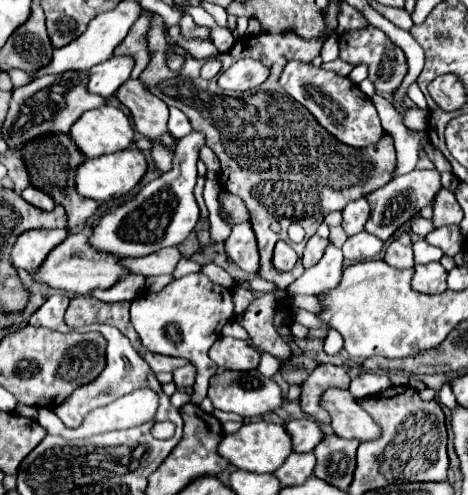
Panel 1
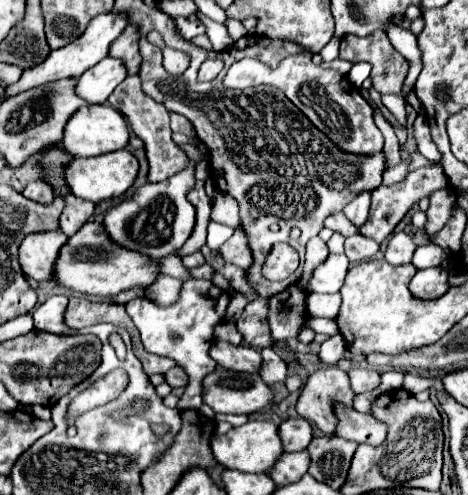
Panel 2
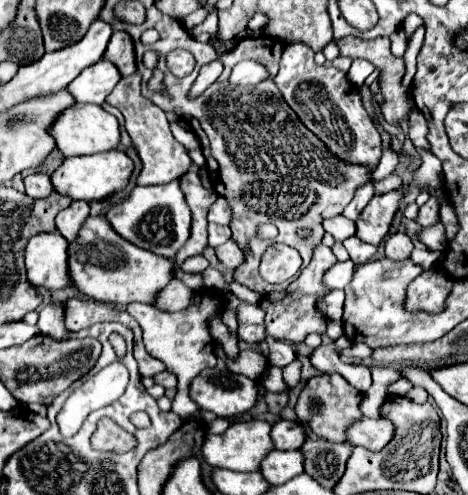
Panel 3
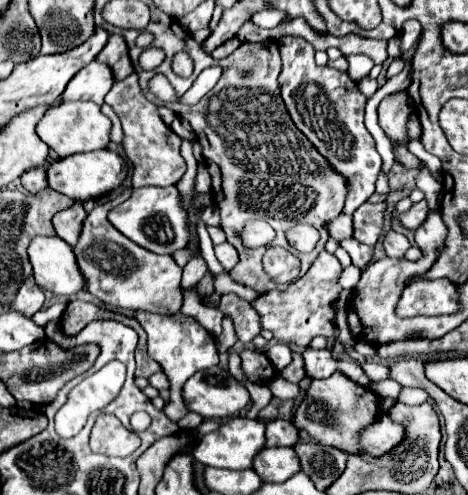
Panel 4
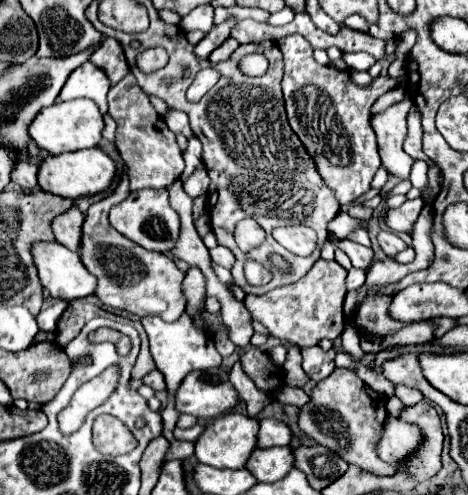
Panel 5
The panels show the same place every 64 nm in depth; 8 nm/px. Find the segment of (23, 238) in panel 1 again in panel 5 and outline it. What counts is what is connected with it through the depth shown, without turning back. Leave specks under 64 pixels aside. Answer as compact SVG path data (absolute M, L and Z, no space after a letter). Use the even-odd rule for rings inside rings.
M36 242L32 246L32 256L38 278L50 296L74 300L94 294L96 278L84 268L80 256L60 242Z

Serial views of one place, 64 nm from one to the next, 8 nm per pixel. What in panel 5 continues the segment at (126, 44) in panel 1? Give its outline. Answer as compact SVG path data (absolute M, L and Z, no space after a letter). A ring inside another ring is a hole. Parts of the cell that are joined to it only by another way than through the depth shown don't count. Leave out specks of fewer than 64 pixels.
M106 38L100 44L100 48L92 54L90 62L94 62L96 66L100 66L106 72L106 76L112 82L112 86L118 84L118 80L122 80L130 72L126 56L124 56L124 50L122 50L120 42L114 40L114 38Z

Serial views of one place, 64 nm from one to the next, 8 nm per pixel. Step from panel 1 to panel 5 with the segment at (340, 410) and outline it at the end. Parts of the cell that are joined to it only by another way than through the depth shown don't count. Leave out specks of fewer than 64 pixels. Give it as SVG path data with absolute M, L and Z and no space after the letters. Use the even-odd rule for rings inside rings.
M390 416L384 422L384 432L380 434L376 452L384 462L396 466L400 460L412 454L420 446L420 442L422 442L422 434L414 424Z

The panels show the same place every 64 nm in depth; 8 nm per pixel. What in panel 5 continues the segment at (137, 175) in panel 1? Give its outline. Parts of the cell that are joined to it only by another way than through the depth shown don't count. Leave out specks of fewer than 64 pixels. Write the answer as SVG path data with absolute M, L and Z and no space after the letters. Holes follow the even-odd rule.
M100 148L90 150L78 150L78 152L66 152L58 156L50 156L40 164L38 172L38 184L42 190L66 196L66 198L82 198L82 196L94 196L98 192L104 192L112 186L114 178L118 174L116 162Z

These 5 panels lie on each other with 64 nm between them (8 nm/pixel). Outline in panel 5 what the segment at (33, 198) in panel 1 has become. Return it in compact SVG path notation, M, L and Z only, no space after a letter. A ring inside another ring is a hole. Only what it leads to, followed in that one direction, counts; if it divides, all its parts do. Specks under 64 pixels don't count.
M26 158L20 160L18 168L12 174L12 182L20 184L24 190L34 190L38 188L36 184L36 172L38 172L38 164L36 162L28 162Z

